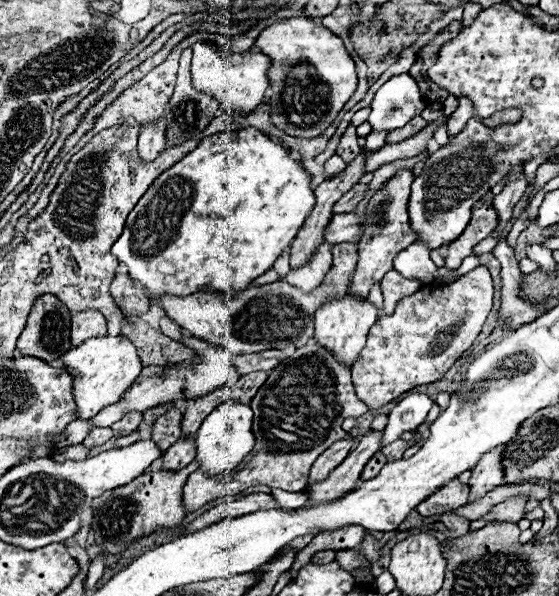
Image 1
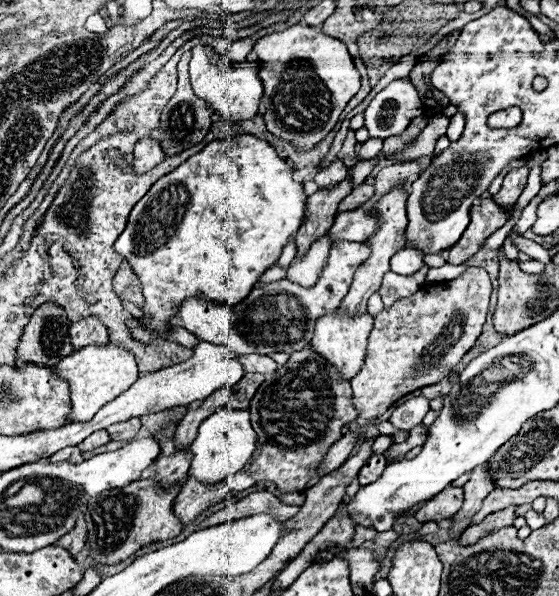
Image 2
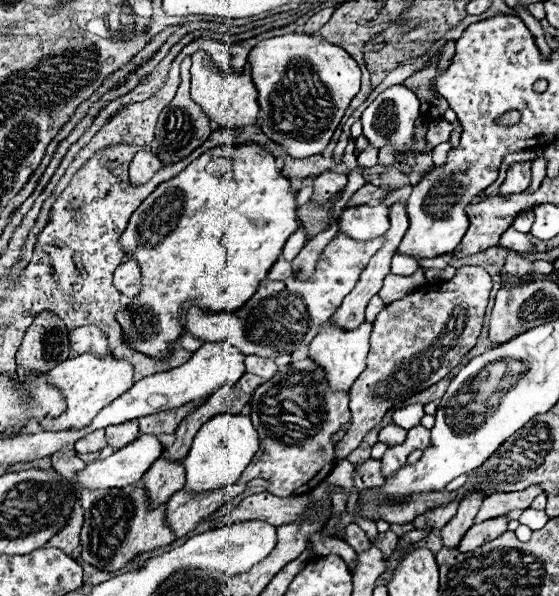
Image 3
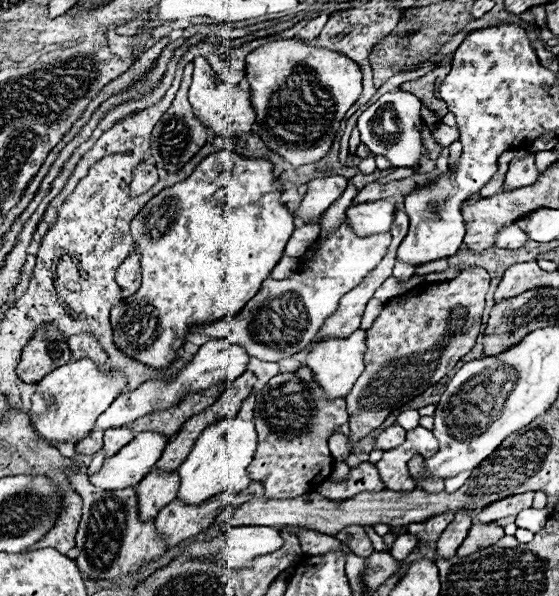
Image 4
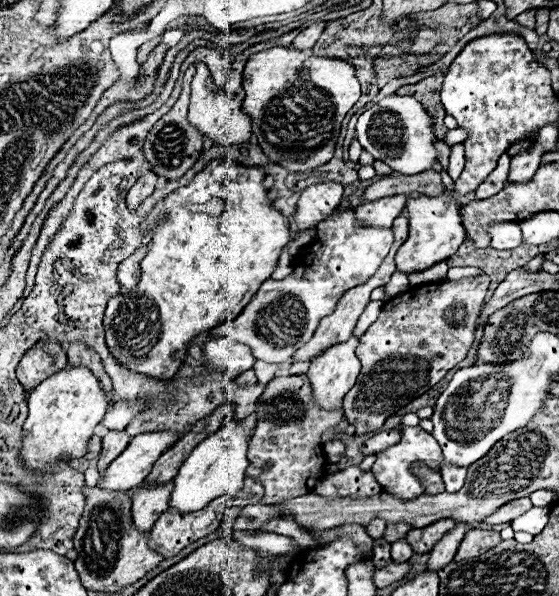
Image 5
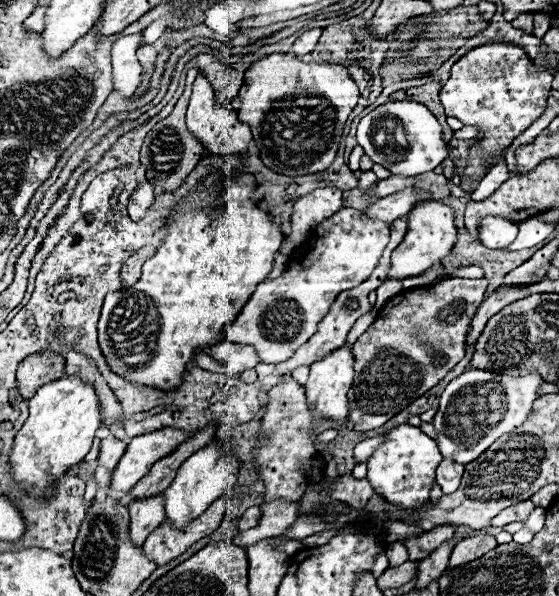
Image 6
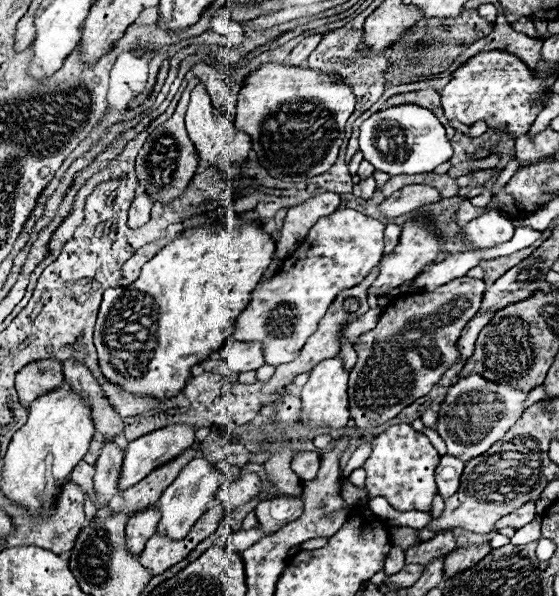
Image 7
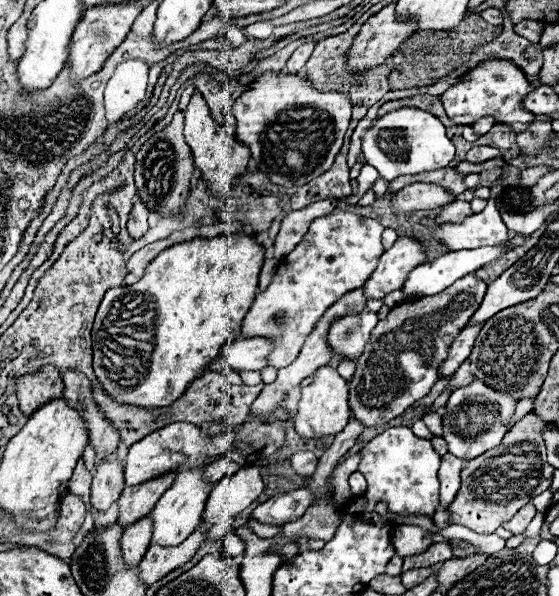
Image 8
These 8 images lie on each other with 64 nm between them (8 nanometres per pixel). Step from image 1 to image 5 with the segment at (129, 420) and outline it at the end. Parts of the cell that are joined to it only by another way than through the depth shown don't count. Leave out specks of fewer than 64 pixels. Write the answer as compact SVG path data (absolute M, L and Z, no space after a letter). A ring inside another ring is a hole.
M108 432L102 438L102 454L98 458L98 472L100 476L104 476L106 468L110 466L110 460L118 458L118 454L128 446L130 436L126 432Z

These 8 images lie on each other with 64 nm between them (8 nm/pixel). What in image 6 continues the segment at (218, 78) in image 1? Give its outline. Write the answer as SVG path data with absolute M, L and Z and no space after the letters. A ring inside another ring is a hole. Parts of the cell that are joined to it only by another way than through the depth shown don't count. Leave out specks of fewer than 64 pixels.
M198 74L196 82L194 82L194 90L192 90L190 106L188 106L188 114L186 114L186 126L192 132L192 136L198 138L200 144L208 150L206 156L210 156L210 154L216 154L216 156L242 154L248 150L248 146L252 142L252 132L250 132L248 124L242 124L230 106L214 104L212 86L202 74Z

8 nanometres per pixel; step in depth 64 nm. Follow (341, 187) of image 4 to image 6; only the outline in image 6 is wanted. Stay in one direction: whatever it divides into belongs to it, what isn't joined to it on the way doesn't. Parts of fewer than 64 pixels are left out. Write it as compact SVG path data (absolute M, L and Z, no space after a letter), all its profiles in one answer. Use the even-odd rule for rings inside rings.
M318 188L294 202L290 214L290 232L284 236L280 254L290 256L314 230L318 220L338 212L342 208L342 190L338 188Z

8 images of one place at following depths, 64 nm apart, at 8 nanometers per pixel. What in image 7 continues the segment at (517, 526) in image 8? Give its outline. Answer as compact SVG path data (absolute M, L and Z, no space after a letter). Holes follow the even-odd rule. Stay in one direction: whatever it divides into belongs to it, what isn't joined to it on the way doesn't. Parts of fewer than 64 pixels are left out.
M534 502L524 504L522 508L514 510L510 516L504 516L502 520L498 520L496 528L516 528L518 530L518 528L526 526L532 518L534 518Z

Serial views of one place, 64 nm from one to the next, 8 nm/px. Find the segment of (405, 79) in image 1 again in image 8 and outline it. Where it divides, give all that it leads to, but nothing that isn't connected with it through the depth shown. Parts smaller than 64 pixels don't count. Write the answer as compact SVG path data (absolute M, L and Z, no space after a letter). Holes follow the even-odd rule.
M400 108L378 120L362 136L362 154L370 166L374 166L386 180L386 186L398 176L420 174L444 168L455 157L455 147L446 135L444 124L418 108Z

